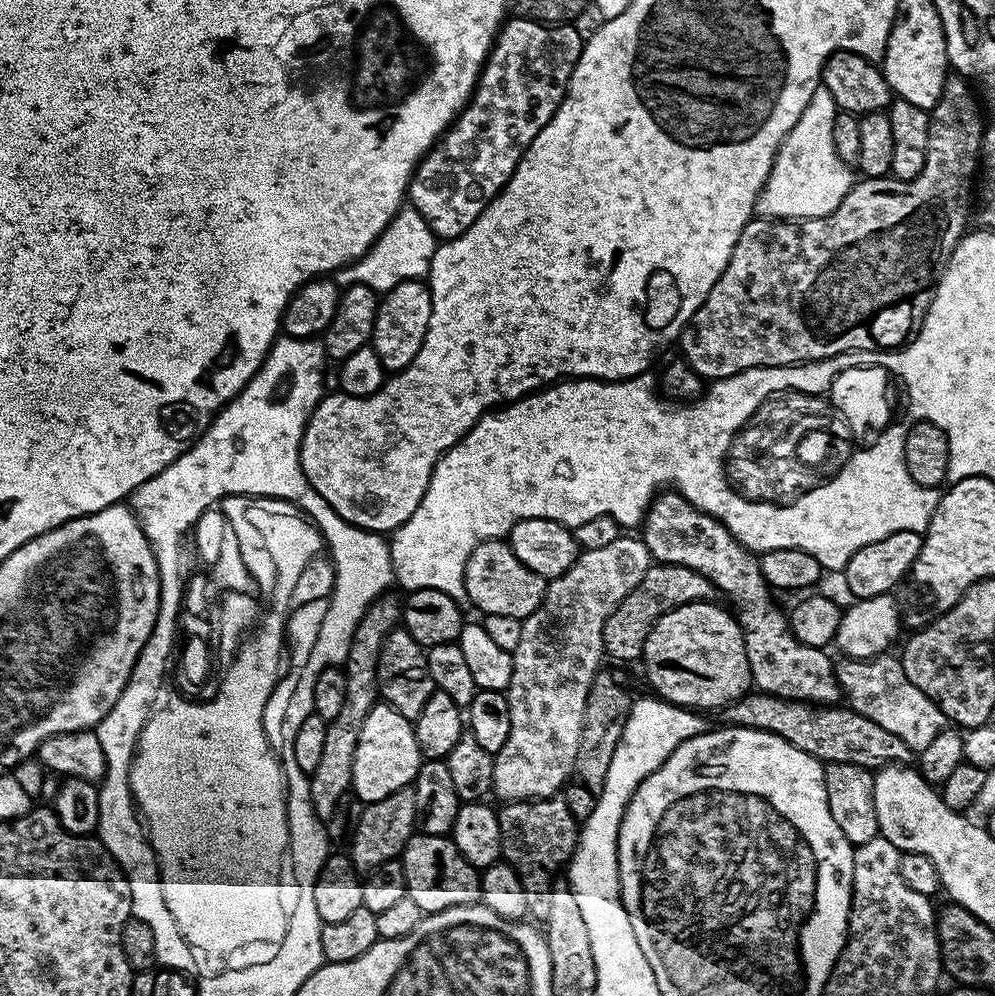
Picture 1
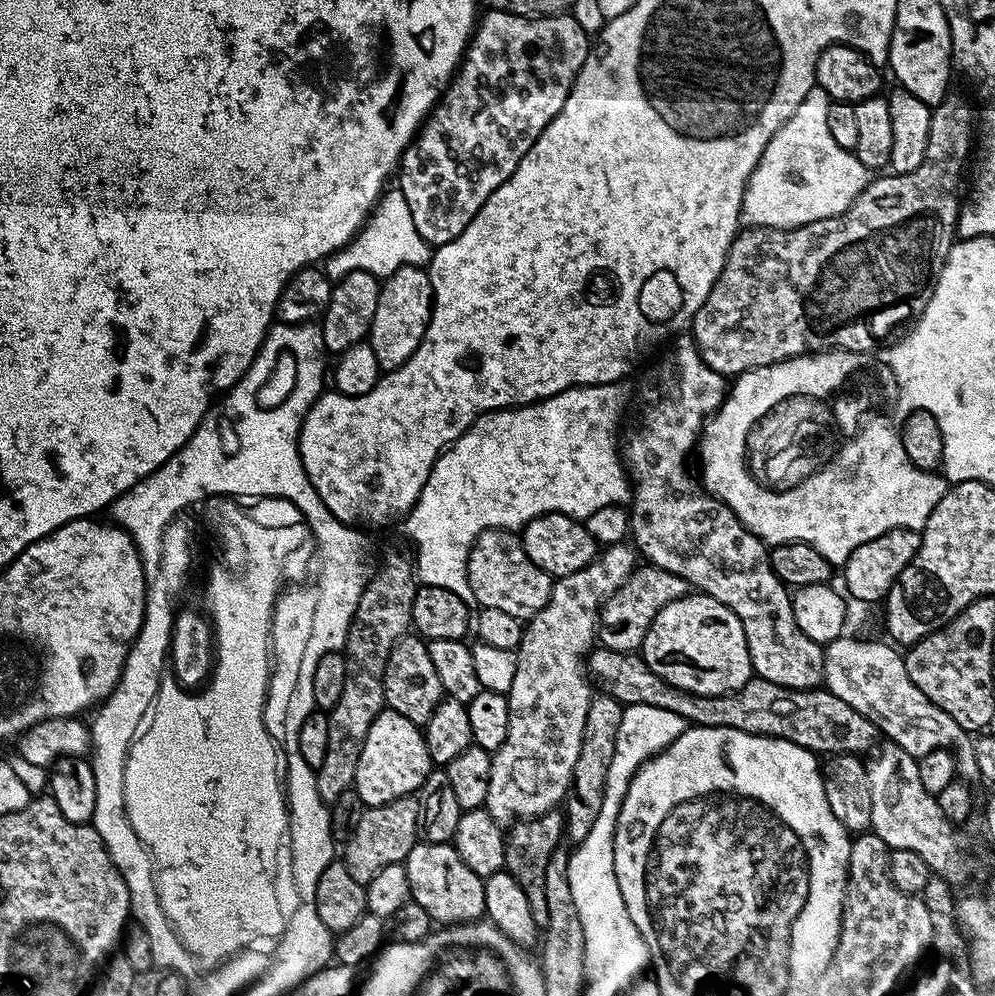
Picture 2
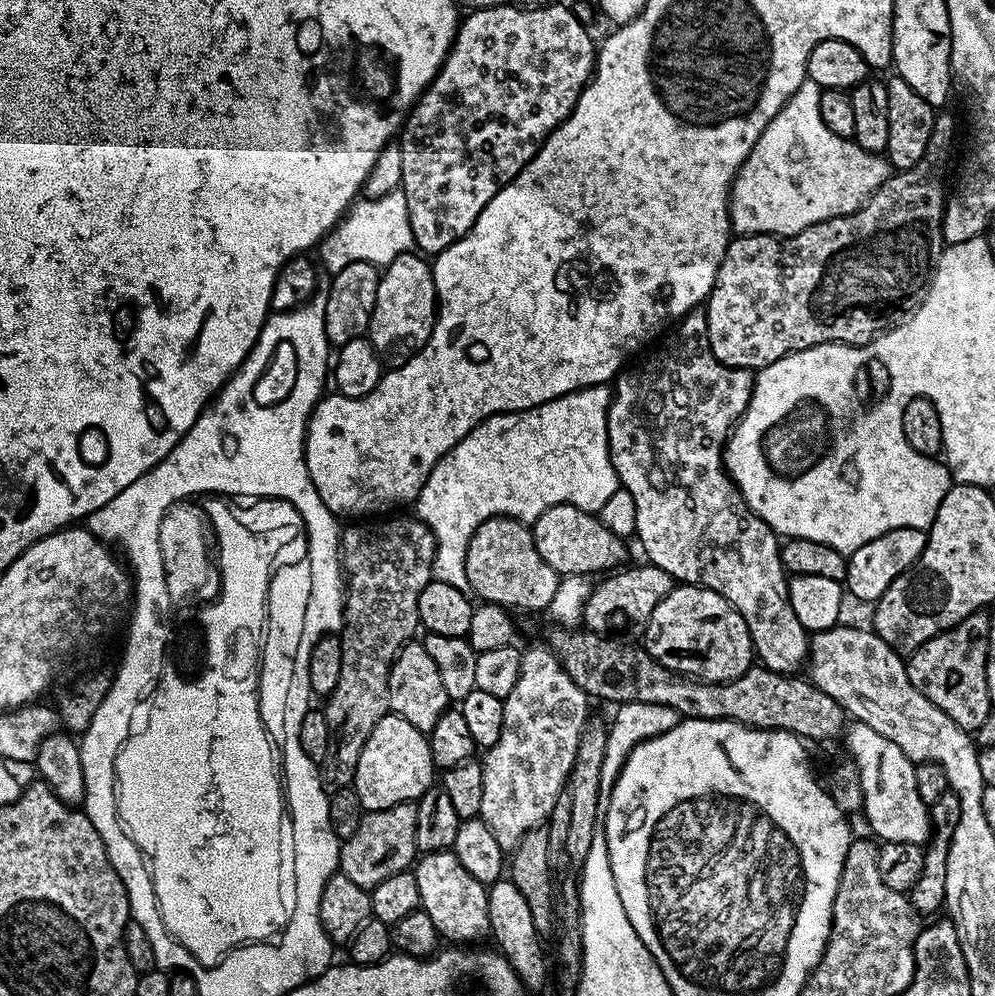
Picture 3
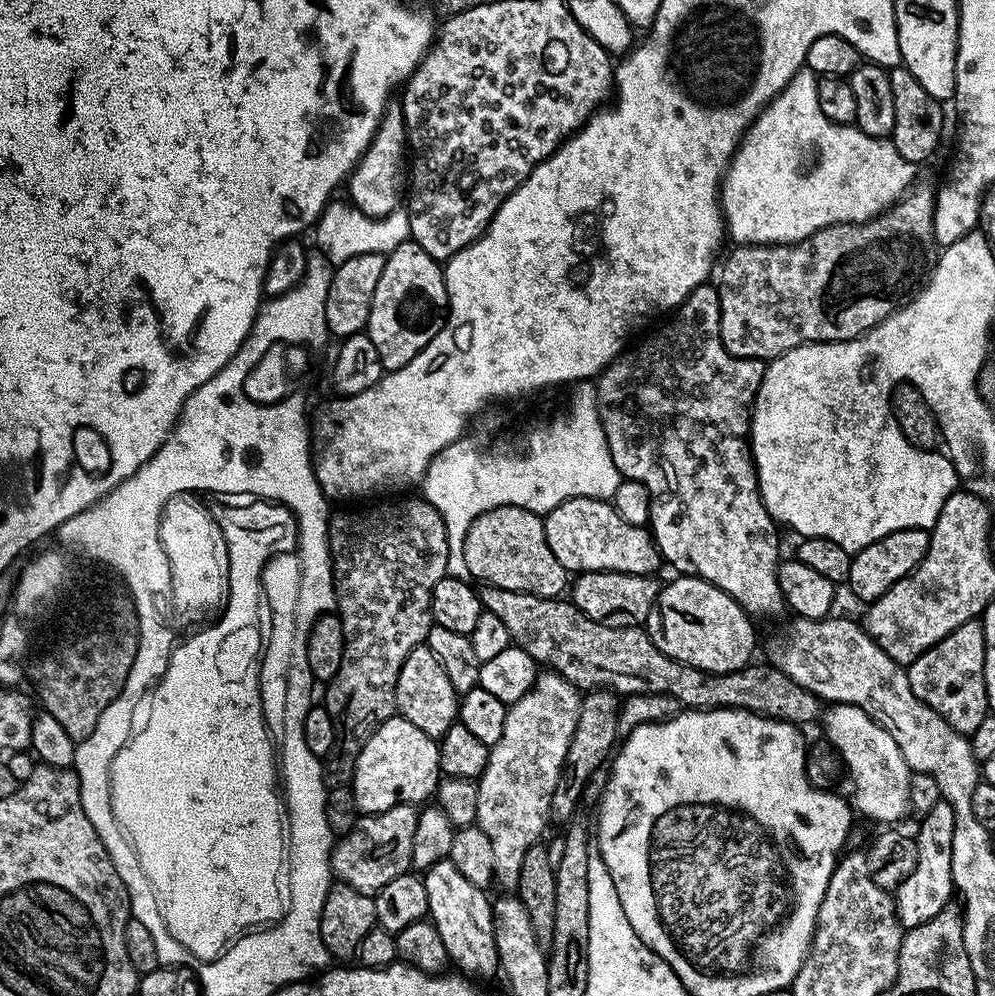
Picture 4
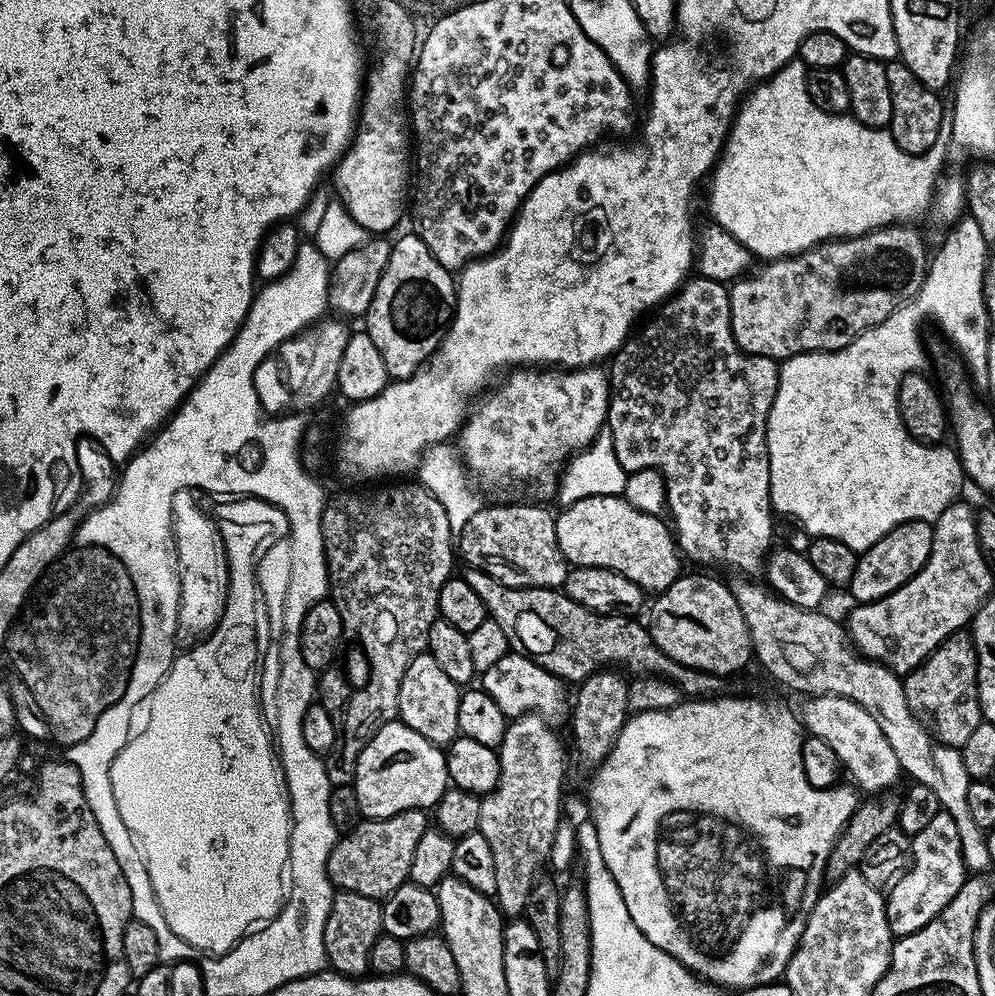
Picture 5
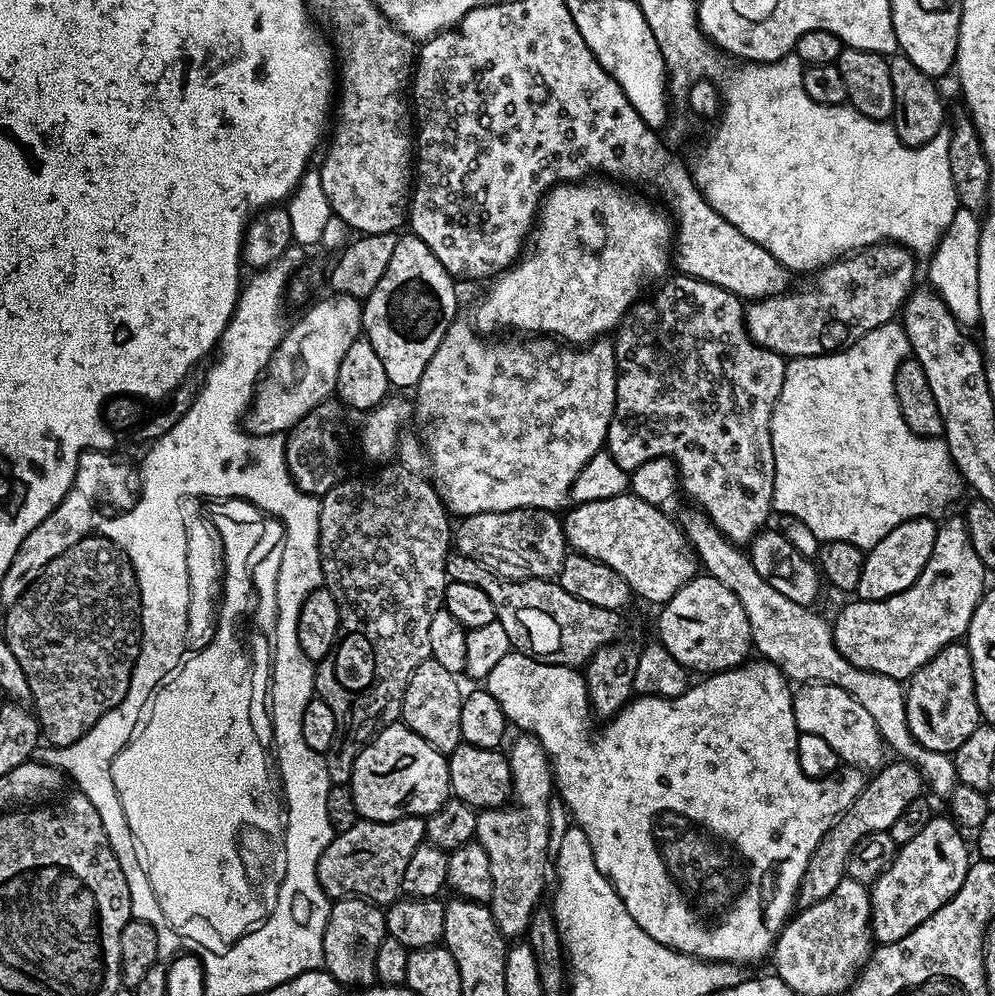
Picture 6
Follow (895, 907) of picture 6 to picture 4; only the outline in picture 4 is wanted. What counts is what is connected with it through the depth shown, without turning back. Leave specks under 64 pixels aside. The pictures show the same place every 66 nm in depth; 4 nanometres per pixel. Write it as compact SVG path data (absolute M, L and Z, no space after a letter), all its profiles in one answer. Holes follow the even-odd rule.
M940 799L938 806L930 810L930 814L919 821L920 832L915 833L918 846L918 862L914 870L901 882L894 891L894 916L904 923L905 929L922 926L922 922L930 922L954 896L952 882L952 855L954 854L954 810Z

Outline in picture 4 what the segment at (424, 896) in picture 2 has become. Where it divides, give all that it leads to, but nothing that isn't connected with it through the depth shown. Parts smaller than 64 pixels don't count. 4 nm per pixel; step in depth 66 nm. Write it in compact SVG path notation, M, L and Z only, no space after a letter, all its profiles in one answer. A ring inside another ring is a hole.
M450 859L439 860L423 873L426 886L428 916L436 925L442 942L446 942L449 961L457 964L459 971L469 978L497 975L500 967L498 950L494 942L494 922L492 921L492 900L483 888L474 886L454 866Z

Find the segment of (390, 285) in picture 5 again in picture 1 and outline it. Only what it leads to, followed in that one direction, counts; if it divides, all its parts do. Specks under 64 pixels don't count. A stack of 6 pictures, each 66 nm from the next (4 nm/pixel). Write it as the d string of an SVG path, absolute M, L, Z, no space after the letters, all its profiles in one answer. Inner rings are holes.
M407 280L383 293L376 310L370 347L376 351L382 366L389 373L401 372L406 366L410 366L410 362L414 362L414 354L418 354L426 338L431 313L432 291L424 280Z

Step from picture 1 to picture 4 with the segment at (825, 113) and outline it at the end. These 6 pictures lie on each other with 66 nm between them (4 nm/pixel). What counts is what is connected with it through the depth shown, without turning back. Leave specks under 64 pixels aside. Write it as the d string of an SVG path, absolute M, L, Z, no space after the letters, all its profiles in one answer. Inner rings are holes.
M805 66L796 71L794 78L790 78L788 85L760 111L752 127L745 132L744 139L740 141L740 146L731 164L728 165L728 171L724 174L718 199L724 214L727 235L733 236L737 245L796 244L807 236L813 236L817 228L828 228L831 224L865 224L867 220L874 219L905 195L906 189L917 179L916 172L918 172L917 165L906 162L906 158L902 158L902 154L898 154L898 150L892 145L891 139L870 136L850 124L830 122L818 106L818 90L814 83L814 74Z

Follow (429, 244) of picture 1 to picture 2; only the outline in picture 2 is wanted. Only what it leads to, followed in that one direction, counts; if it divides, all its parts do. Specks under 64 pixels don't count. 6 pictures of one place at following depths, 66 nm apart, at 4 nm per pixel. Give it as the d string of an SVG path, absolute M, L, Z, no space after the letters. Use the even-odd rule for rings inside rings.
M388 190L376 201L376 207L364 221L364 227L360 229L359 234L344 248L327 257L322 267L333 282L341 280L354 270L366 270L377 278L386 278L402 266L418 268L427 265L432 259L432 254L433 249L414 227L414 218L410 214L410 206L406 206L404 195L398 190Z

